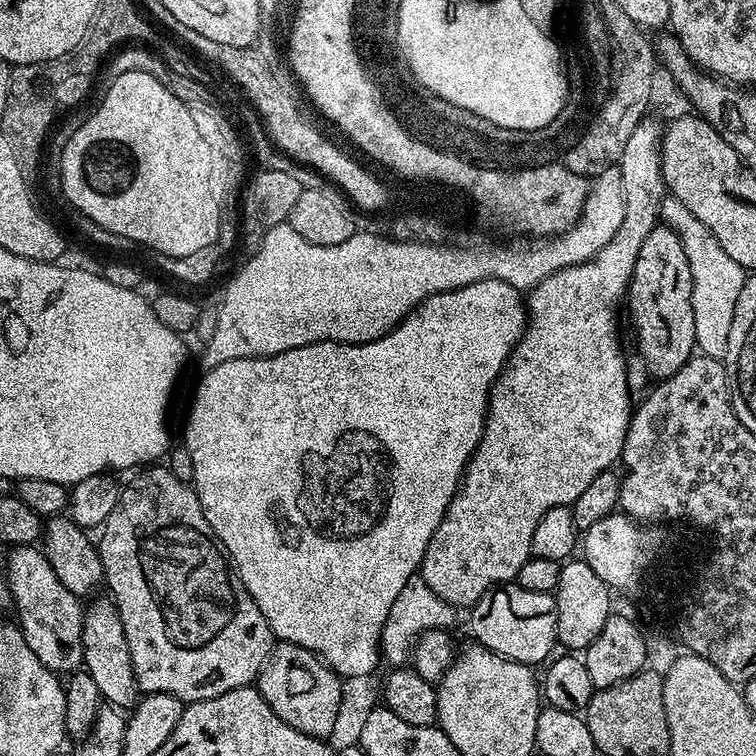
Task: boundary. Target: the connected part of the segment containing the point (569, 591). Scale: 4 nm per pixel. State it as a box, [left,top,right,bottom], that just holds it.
[554,558,613,654]

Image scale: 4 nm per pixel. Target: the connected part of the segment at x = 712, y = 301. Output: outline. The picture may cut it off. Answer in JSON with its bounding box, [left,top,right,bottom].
[660,194,748,359]

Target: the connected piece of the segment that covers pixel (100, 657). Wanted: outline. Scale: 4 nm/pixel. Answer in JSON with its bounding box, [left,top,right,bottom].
[82,599,138,710]

